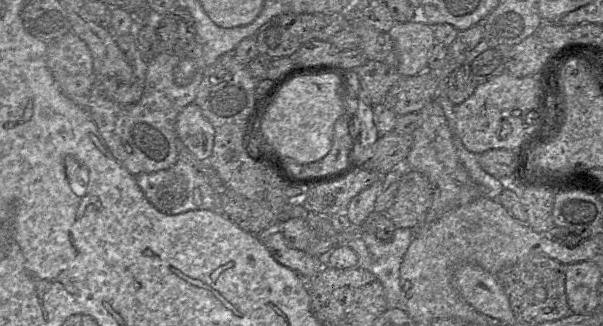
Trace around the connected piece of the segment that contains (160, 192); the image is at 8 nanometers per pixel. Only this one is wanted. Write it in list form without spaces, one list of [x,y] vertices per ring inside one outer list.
[[[181,160],[166,170],[137,174],[135,180],[146,199],[162,213],[176,215],[191,210],[220,211],[220,197],[206,177]]]

